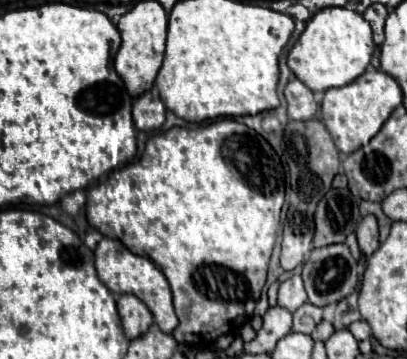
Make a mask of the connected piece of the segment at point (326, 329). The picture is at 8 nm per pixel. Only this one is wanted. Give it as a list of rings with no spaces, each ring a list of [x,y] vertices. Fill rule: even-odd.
[[[322,321],[312,333],[310,333],[310,337],[312,339],[320,339],[320,341],[326,341],[330,335],[334,333],[334,327],[330,325],[330,323],[326,323],[326,321]]]

